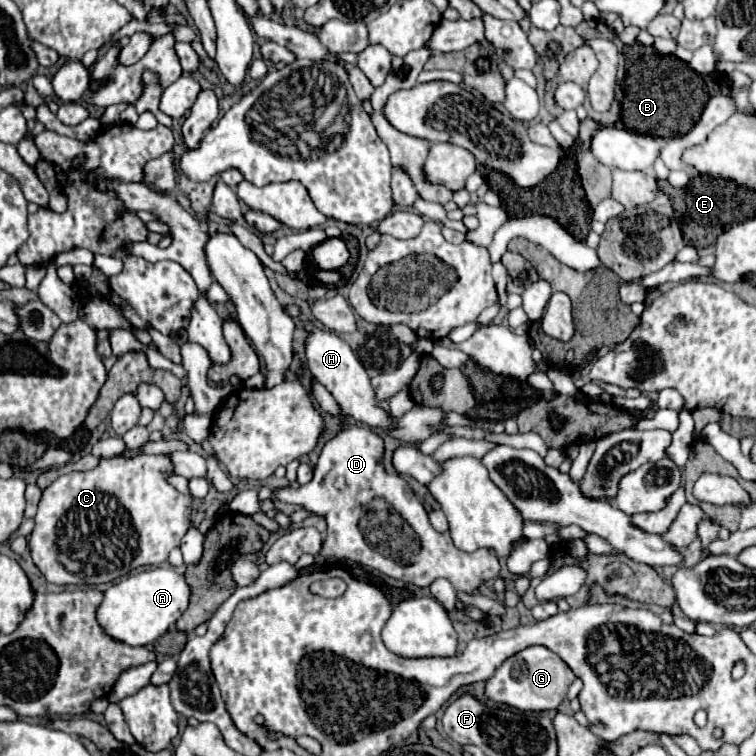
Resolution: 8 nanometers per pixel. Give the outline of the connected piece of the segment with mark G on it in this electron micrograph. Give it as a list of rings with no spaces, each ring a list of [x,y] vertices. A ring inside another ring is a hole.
[[[533,645],[509,657],[501,667],[497,667],[495,675],[487,679],[485,693],[497,703],[505,703],[521,711],[547,711],[559,707],[559,703],[567,697],[567,689],[573,679],[573,671],[559,655],[555,655],[547,647]]]

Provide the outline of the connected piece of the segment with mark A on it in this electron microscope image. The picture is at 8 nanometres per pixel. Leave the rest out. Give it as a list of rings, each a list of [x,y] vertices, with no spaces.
[[[155,567],[143,573],[131,575],[119,583],[115,583],[109,591],[105,591],[105,599],[99,607],[97,619],[107,635],[119,639],[127,645],[149,645],[161,635],[169,631],[171,625],[183,615],[189,605],[189,585],[183,575],[173,571],[171,567]]]

